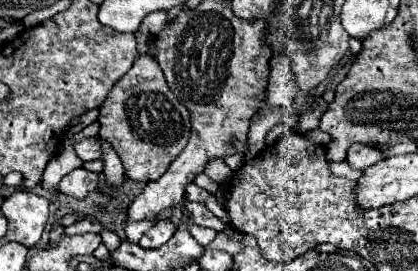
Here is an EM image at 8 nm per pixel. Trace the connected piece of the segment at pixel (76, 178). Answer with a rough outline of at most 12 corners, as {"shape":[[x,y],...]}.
{"shape":[[81,167],[61,179],[59,191],[85,199],[99,175]]}

